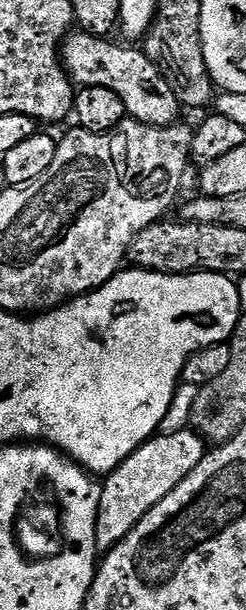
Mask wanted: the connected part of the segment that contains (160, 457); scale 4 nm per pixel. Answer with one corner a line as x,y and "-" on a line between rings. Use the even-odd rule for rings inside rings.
189,427
146,441
120,467
108,474
102,491
102,497
105,498
105,521
142,521
206,460
205,445
206,438

